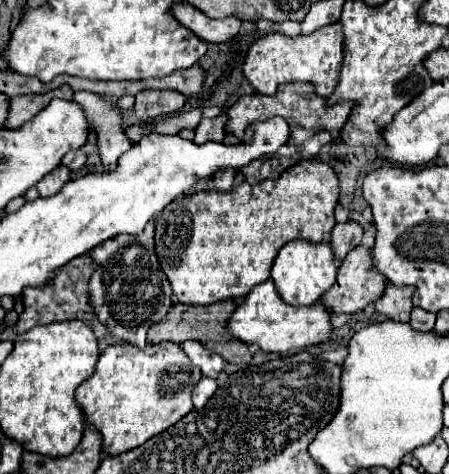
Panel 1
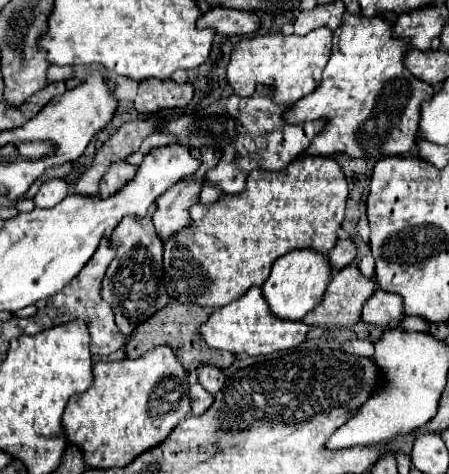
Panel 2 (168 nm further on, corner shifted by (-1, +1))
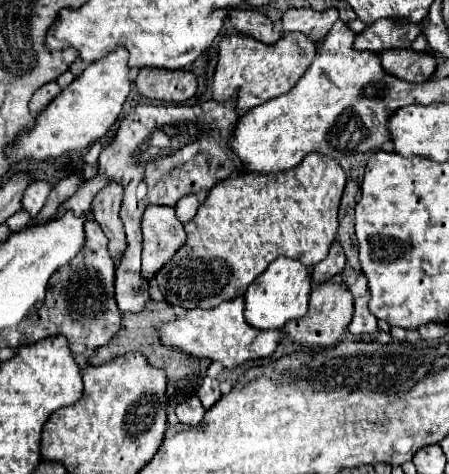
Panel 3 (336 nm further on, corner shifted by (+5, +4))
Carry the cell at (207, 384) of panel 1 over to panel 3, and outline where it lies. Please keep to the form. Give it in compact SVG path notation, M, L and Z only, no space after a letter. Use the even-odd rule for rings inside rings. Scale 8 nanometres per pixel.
M194 396L186 402L182 402L180 406L176 406L176 416L182 424L188 424L188 426L198 426L204 418L204 408L200 404L200 400Z

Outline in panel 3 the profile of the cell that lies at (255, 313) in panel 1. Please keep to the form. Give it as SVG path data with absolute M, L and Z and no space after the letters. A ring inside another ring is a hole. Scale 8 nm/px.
M244 298L222 302L216 308L194 308L186 310L186 314L178 316L172 322L160 322L156 326L160 344L184 354L190 354L194 360L210 360L210 362L220 362L224 368L232 370L248 360L258 360L258 358L268 358L276 350L282 332L280 330L266 330L258 332L246 324L242 318L244 312Z

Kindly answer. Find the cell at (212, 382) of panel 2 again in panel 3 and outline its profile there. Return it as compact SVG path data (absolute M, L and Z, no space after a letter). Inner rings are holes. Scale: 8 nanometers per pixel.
M206 376L204 382L202 382L202 386L200 386L200 390L198 390L198 398L200 398L204 410L210 410L210 408L222 398L222 392L220 392L220 384L218 384L218 380Z

